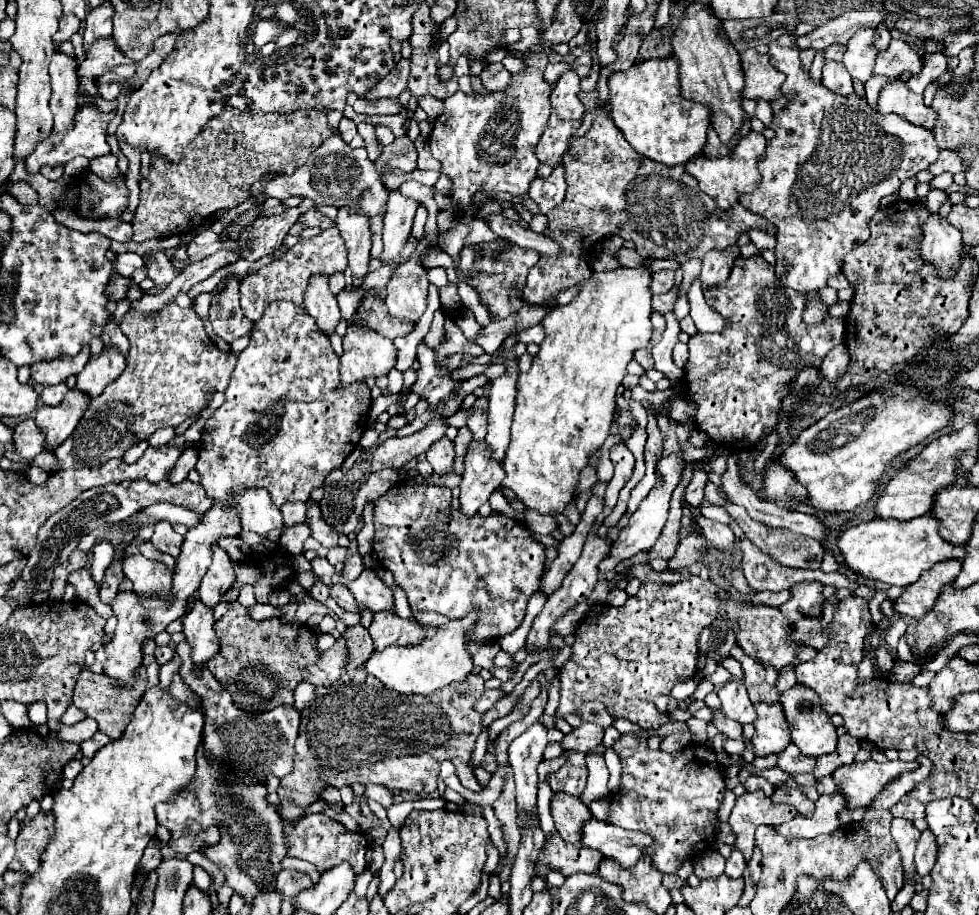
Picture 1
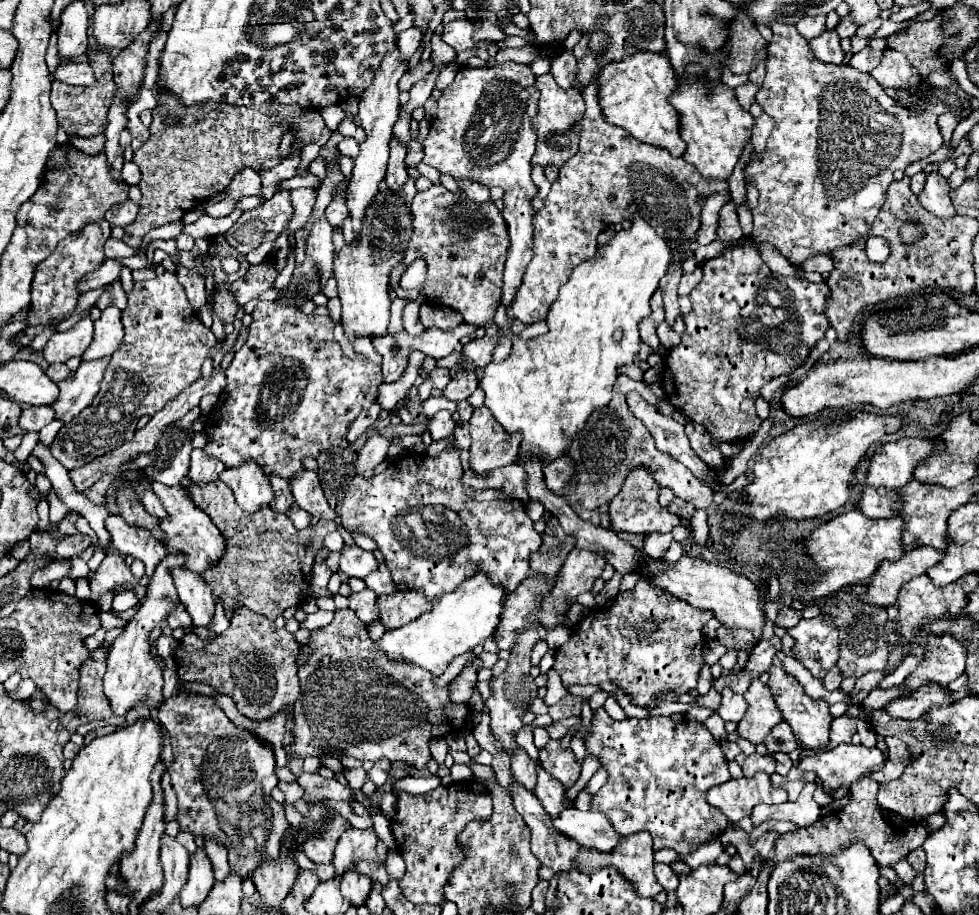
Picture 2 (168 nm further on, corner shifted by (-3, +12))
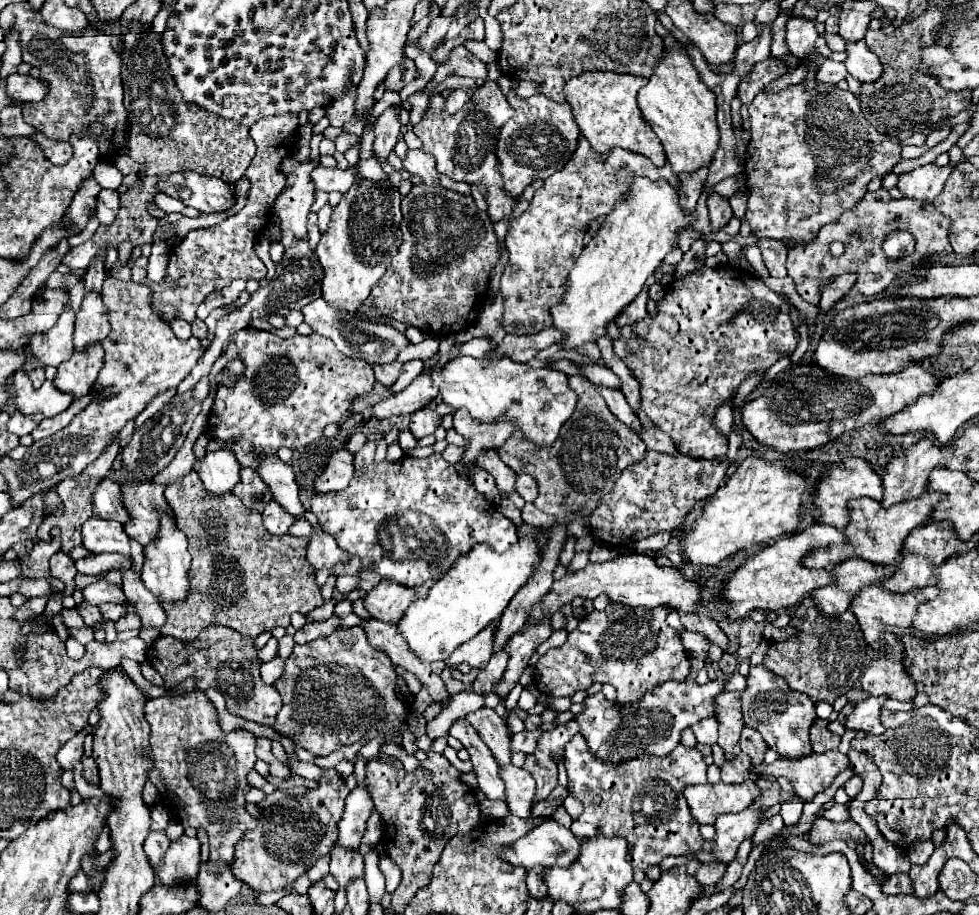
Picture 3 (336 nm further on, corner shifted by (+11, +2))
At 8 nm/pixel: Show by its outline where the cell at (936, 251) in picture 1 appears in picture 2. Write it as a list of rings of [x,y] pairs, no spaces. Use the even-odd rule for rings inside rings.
[[[930,170],[926,172],[926,184],[924,184],[924,190],[918,194],[918,200],[928,212],[940,218],[952,218],[956,212],[948,192],[950,192],[948,178],[944,178],[938,170]]]

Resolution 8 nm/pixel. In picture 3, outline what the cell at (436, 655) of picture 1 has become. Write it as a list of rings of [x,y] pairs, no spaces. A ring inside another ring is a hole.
[[[522,524],[518,526],[518,544],[512,546],[510,550],[506,550],[504,554],[496,554],[490,546],[486,544],[478,544],[474,546],[474,550],[470,550],[470,554],[462,556],[456,560],[456,564],[446,572],[444,578],[436,580],[434,586],[430,588],[428,596],[424,600],[416,600],[410,604],[410,608],[406,610],[404,618],[398,622],[398,632],[402,634],[402,638],[406,640],[408,648],[424,662],[434,662],[434,660],[446,660],[450,658],[450,654],[462,646],[464,642],[472,640],[478,632],[482,632],[492,620],[498,620],[504,612],[504,608],[508,606],[510,598],[518,592],[518,588],[528,580],[528,576],[532,574],[532,570],[538,564],[538,550],[540,550],[540,542],[536,540],[540,528],[530,526],[530,524]]]

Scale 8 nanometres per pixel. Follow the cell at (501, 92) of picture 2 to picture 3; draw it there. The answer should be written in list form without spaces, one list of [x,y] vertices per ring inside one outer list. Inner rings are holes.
[[[486,80],[482,86],[476,88],[472,98],[456,114],[446,112],[446,98],[442,94],[432,94],[426,116],[422,118],[422,122],[412,126],[412,132],[422,140],[422,150],[436,158],[436,168],[440,174],[456,182],[466,182],[470,186],[478,186],[478,184],[484,186],[488,216],[494,224],[512,218],[514,206],[518,202],[516,196],[510,196],[504,190],[504,180],[498,170],[500,160],[494,150],[500,128],[512,116],[514,116],[514,108],[508,104],[506,96],[502,94],[500,84],[496,80]]]

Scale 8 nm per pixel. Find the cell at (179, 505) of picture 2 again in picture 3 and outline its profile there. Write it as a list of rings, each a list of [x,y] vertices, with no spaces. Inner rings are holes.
[[[126,482],[122,486],[124,502],[130,510],[130,522],[124,524],[124,532],[138,540],[142,546],[148,546],[160,534],[160,510],[170,518],[176,518],[166,496],[164,486],[156,482]]]

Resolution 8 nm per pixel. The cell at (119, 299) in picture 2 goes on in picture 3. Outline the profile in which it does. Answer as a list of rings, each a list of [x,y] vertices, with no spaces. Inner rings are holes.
[[[92,258],[90,266],[88,266],[88,270],[86,270],[86,276],[84,276],[86,294],[88,294],[88,292],[96,292],[96,294],[100,294],[104,278],[106,278],[106,274],[104,274],[104,260],[96,260],[96,258]]]

